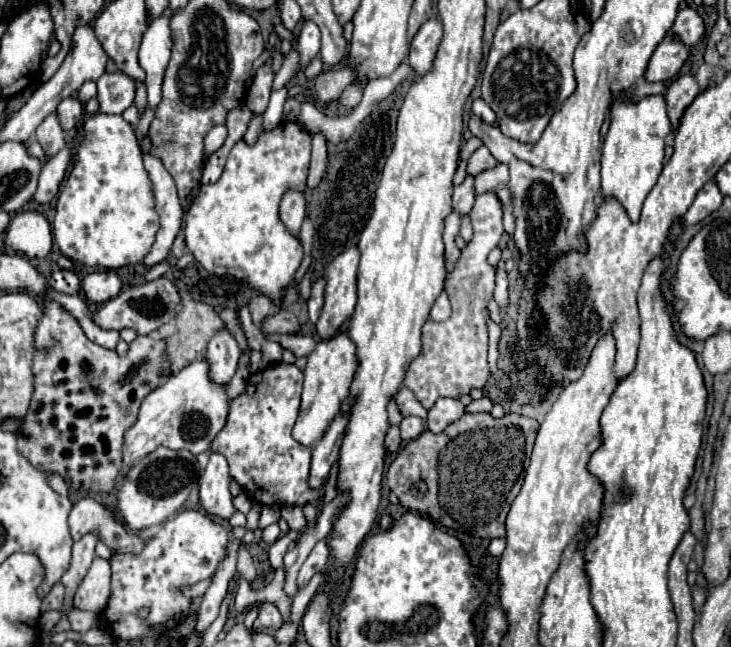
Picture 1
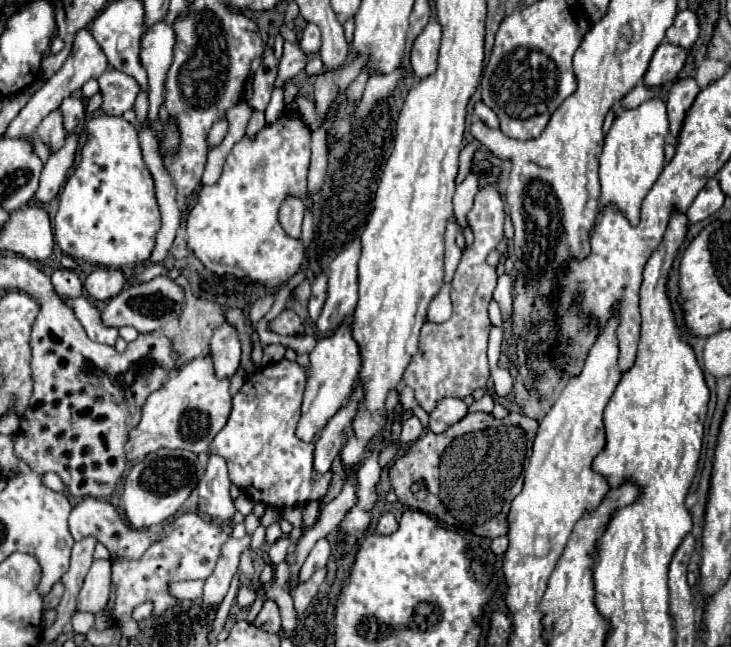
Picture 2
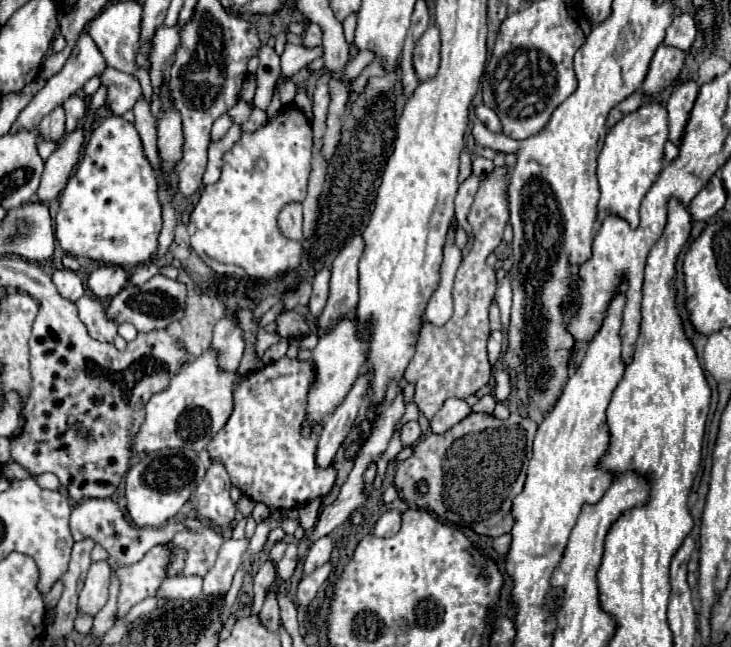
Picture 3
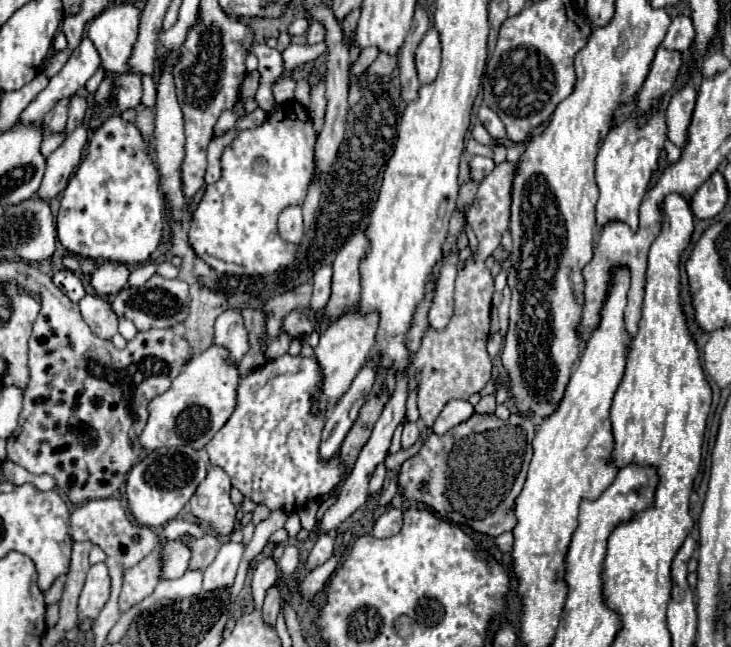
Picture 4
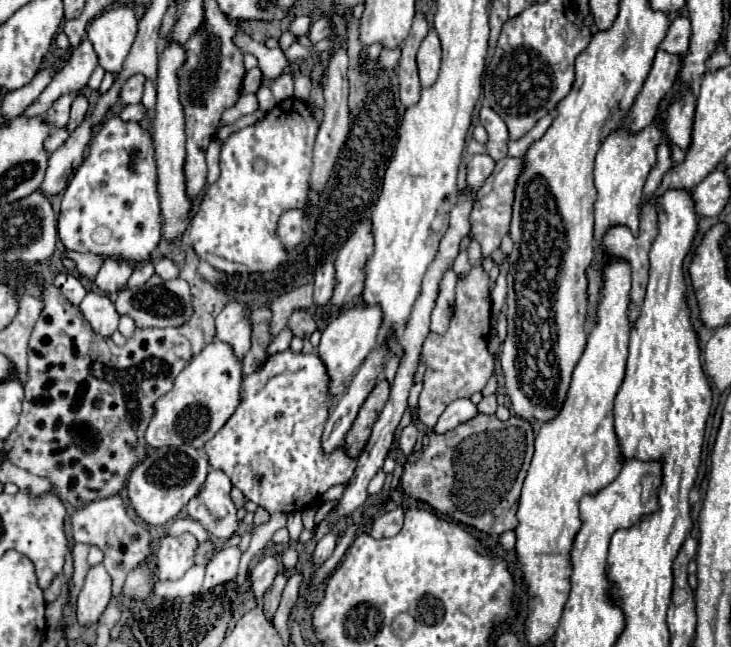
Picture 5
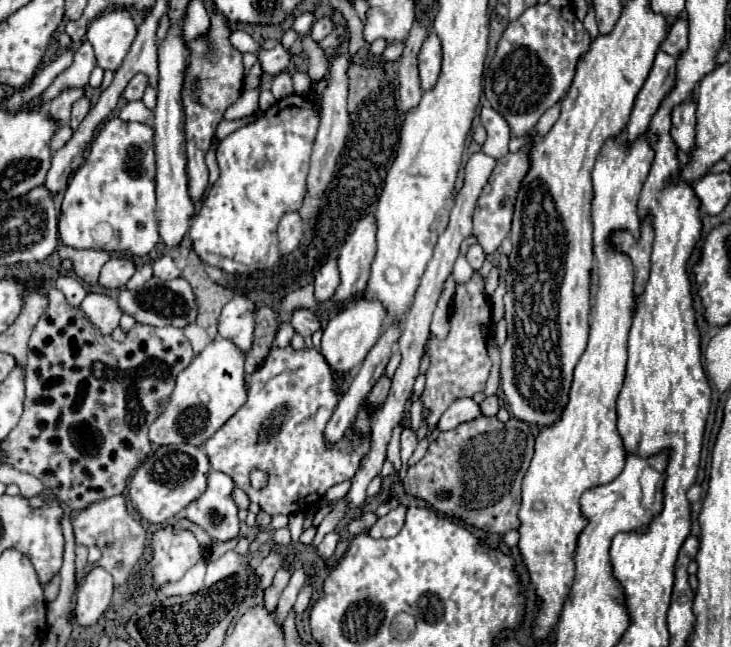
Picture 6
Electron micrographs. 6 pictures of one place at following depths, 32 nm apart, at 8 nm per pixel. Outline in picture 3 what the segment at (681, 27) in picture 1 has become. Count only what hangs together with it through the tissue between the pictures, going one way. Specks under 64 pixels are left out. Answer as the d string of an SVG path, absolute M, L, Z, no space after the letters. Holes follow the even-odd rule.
M680 14L672 20L670 28L666 30L664 44L672 46L672 48L680 48L680 50L686 52L692 46L696 34L698 34L698 30L696 30L696 24L694 24L694 16Z

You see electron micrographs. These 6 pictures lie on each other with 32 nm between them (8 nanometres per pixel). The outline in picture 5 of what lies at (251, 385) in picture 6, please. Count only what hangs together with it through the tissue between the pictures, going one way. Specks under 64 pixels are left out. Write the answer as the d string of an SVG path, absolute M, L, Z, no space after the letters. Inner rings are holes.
M288 348L284 352L270 354L254 374L244 378L242 392L242 404L216 432L216 436L208 440L204 450L210 458L210 466L228 474L232 484L240 488L248 500L266 508L268 514L290 514L296 510L302 512L316 500L320 500L328 488L332 488L334 484L344 484L352 478L358 456L348 456L344 444L340 444L336 452L322 450L322 430L334 400L332 396L328 396L328 372L324 372L324 362L320 360L320 356L316 356L316 352L296 354ZM256 474L260 476L258 484L254 482Z

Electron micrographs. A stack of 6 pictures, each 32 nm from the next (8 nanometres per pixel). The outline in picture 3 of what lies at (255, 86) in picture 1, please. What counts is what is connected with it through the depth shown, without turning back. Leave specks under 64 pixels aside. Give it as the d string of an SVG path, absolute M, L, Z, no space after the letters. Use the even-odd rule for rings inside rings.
M262 44L256 52L260 66L258 66L258 88L254 96L254 106L268 110L268 104L272 102L274 96L274 86L280 80L280 56L276 54L274 48Z

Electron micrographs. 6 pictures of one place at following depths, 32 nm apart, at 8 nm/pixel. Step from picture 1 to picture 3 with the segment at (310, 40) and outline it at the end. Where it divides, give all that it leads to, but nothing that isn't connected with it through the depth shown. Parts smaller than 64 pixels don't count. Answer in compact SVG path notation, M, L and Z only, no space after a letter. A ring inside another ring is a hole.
M310 24L304 32L304 46L306 48L312 48L312 46L318 46L322 44L322 32L320 32L320 26L318 24Z

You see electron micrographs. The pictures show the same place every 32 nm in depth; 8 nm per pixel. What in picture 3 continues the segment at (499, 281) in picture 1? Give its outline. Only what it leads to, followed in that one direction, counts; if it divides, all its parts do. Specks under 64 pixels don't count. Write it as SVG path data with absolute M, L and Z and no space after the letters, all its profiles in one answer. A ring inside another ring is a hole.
M504 278L502 286L498 288L496 300L498 300L498 306L500 306L500 320L502 320L502 332L504 332L508 322L510 322L510 304L512 304L512 288L508 284L508 278Z

